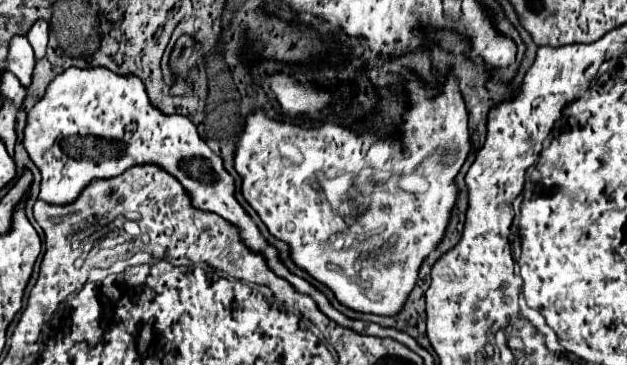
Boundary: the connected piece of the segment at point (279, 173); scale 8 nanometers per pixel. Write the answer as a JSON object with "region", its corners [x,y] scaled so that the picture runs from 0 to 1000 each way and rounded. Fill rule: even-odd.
{"region":[[[724,208],[711,214],[711,236],[705,252],[679,247],[670,219],[654,219],[651,263],[654,296],[644,312],[648,340],[641,356],[648,362],[648,395],[667,395],[663,433],[654,433],[654,449],[644,455],[648,430],[643,430],[638,460],[628,466],[616,499],[600,499],[590,553],[622,559],[622,575],[632,575],[632,586],[651,586],[651,597],[635,625],[632,647],[603,679],[593,679],[590,658],[581,658],[577,668],[565,663],[558,679],[526,663],[523,652],[536,630],[542,630],[545,608],[530,581],[517,532],[501,521],[494,504],[485,504],[485,493],[504,493],[507,482],[533,488],[561,471],[561,449],[568,460],[593,455],[625,466],[628,455],[635,455],[628,449],[628,395],[616,395],[593,367],[571,373],[536,340],[517,340],[507,356],[443,340],[411,301],[392,323],[392,356],[376,400],[373,460],[386,482],[386,532],[411,581],[431,641],[459,663],[469,718],[507,773],[530,789],[530,800],[549,838],[571,855],[625,866],[644,838],[644,822],[663,778],[673,712],[695,679],[695,668],[708,647],[730,526],[724,488],[750,416],[743,340],[746,323],[740,274],[730,247],[730,219]],[[659,471],[679,482],[679,493],[686,499],[686,515],[679,526],[657,532],[635,510],[643,474]]]}

